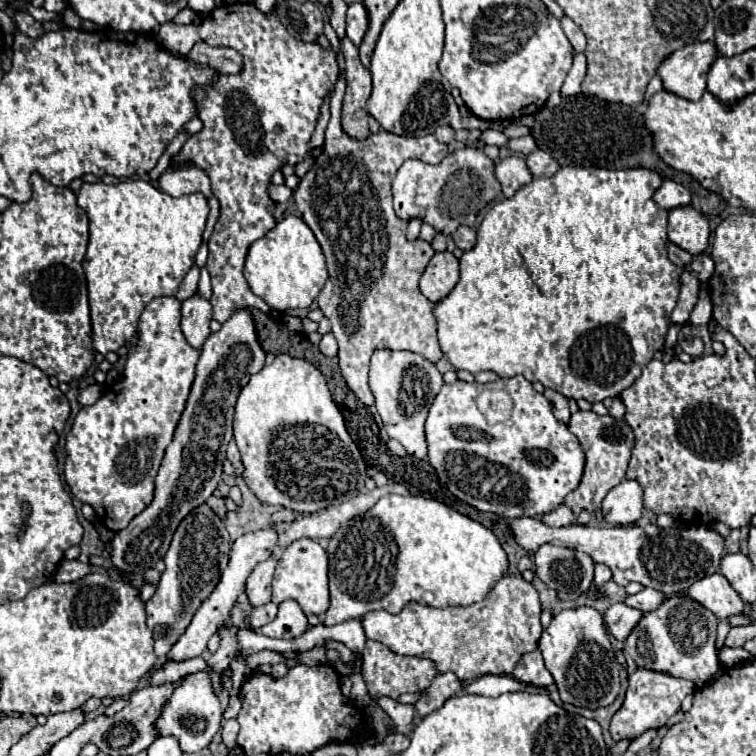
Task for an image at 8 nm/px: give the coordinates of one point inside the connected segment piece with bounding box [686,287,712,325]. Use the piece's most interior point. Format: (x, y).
(702, 312)

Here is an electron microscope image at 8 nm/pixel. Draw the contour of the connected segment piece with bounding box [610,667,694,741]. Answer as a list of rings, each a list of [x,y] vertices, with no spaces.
[[[638,667],[632,673],[632,677],[628,677],[628,691],[626,691],[626,699],[624,699],[622,707],[612,717],[612,723],[610,723],[612,739],[614,741],[620,741],[624,737],[636,739],[650,727],[656,727],[656,729],[664,727],[666,719],[672,717],[680,709],[680,703],[688,693],[694,693],[688,681],[678,679],[678,677],[670,677],[668,673]]]

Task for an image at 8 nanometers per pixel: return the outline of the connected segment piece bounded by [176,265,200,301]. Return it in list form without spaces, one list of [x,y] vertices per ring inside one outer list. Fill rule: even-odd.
[[[194,265],[194,267],[190,269],[190,273],[186,273],[186,277],[184,277],[184,281],[182,281],[176,297],[178,297],[180,301],[192,297],[192,295],[196,293],[196,289],[198,289],[198,279],[200,279],[200,269]]]

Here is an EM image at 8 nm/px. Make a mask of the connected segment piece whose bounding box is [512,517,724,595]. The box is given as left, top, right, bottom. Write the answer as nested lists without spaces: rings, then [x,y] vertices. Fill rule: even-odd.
[[[520,517],[512,523],[512,533],[526,551],[538,549],[544,543],[554,543],[562,547],[574,547],[578,551],[588,553],[594,563],[606,563],[612,569],[612,579],[618,585],[628,585],[630,581],[638,581],[644,587],[652,587],[662,591],[664,595],[672,595],[678,591],[688,589],[702,577],[710,577],[720,571],[720,559],[722,559],[722,549],[724,549],[724,539],[706,527],[674,527],[674,529],[660,529],[658,525],[632,525],[632,527],[590,527],[590,525],[570,525],[570,527],[546,527],[540,519],[532,517]]]

